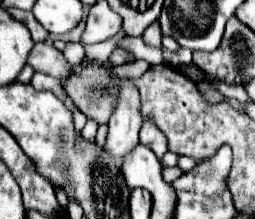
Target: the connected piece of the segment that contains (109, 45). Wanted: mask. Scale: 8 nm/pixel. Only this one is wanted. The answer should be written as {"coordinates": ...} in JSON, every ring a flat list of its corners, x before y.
{"coordinates":[[111,37,111,39,103,41,103,43,97,43,97,45,87,45,87,47,85,47,87,59,89,59,89,61,93,61,93,63,103,63,103,61,107,61,107,59,109,59,109,55,115,51,117,43,119,43,119,39]]}

